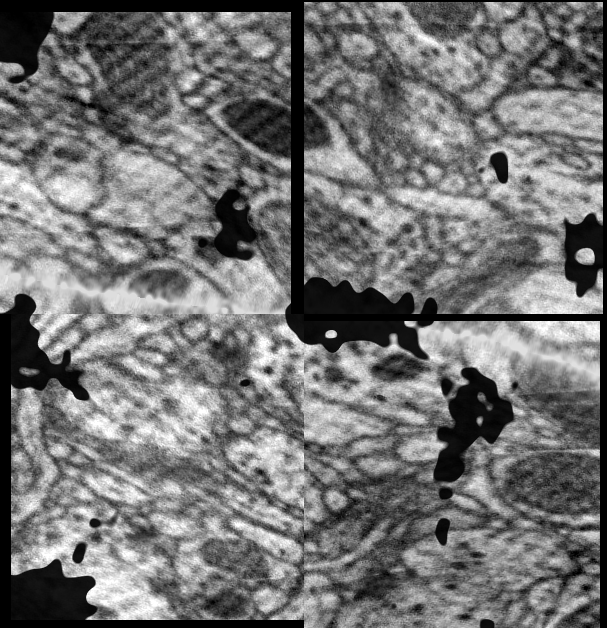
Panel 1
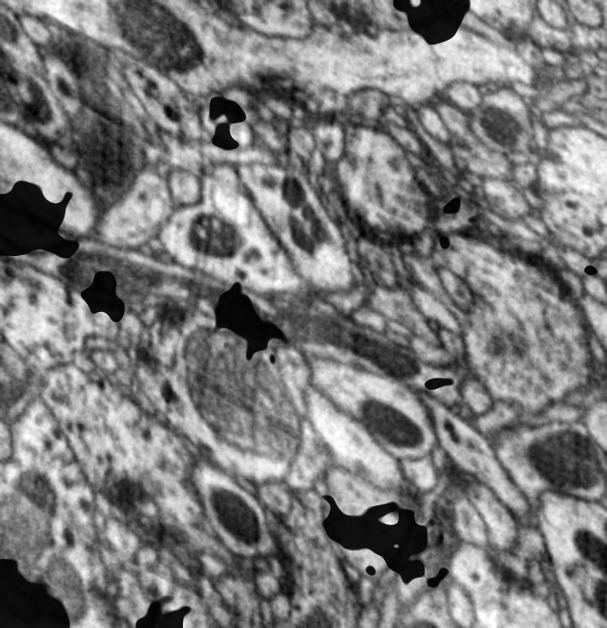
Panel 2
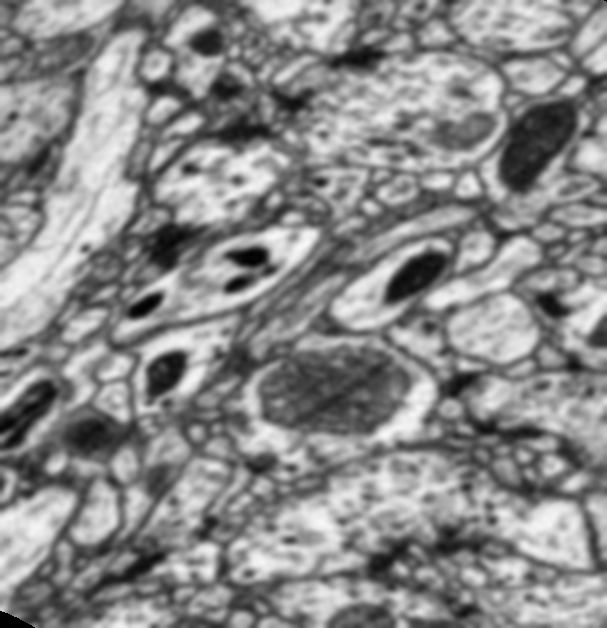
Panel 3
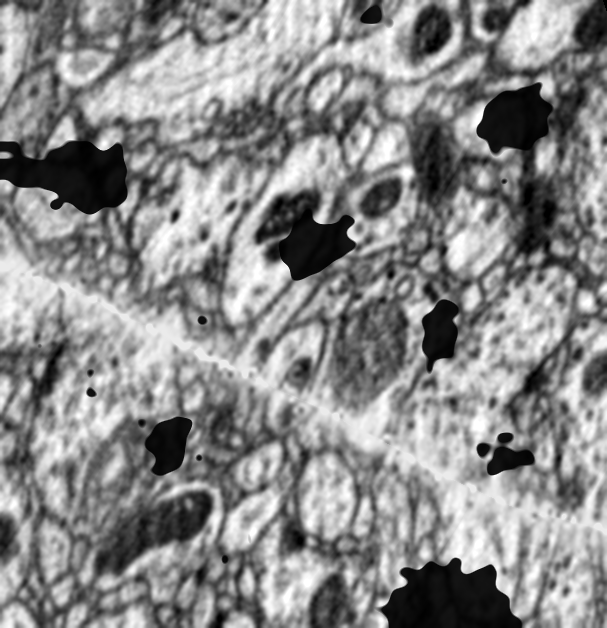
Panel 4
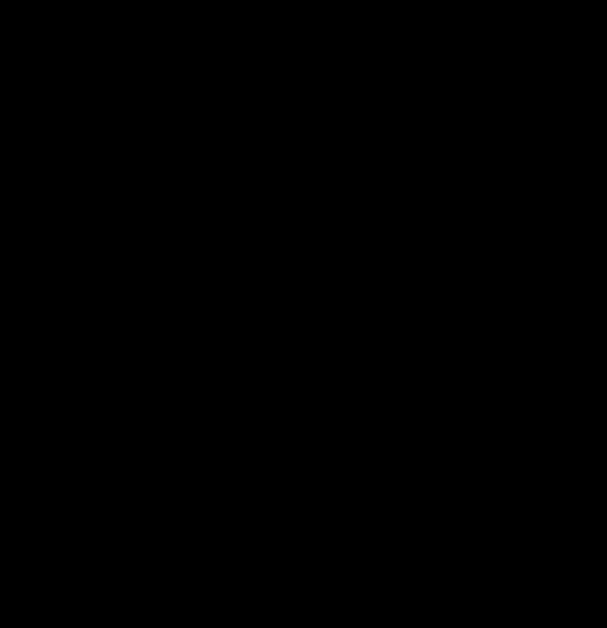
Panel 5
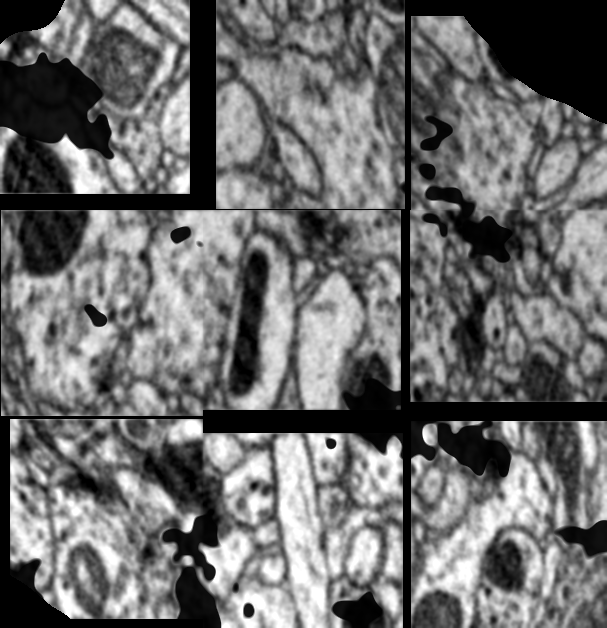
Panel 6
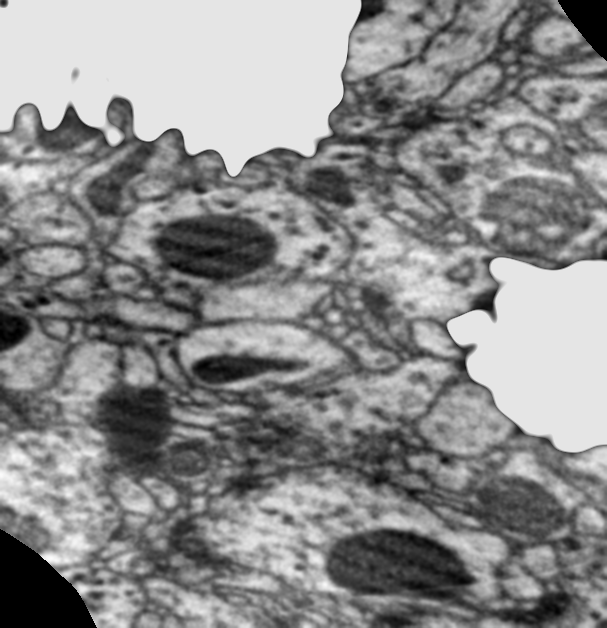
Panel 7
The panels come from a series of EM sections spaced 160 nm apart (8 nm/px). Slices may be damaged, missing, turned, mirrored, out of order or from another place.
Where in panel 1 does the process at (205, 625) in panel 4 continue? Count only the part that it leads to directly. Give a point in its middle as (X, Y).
(50, 305)

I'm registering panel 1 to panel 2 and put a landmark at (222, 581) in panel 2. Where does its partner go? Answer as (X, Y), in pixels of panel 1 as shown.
(251, 62)

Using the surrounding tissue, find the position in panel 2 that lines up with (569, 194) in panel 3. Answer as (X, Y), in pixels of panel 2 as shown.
(523, 524)

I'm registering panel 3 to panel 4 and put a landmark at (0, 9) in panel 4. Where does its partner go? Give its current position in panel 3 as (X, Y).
(25, 17)

